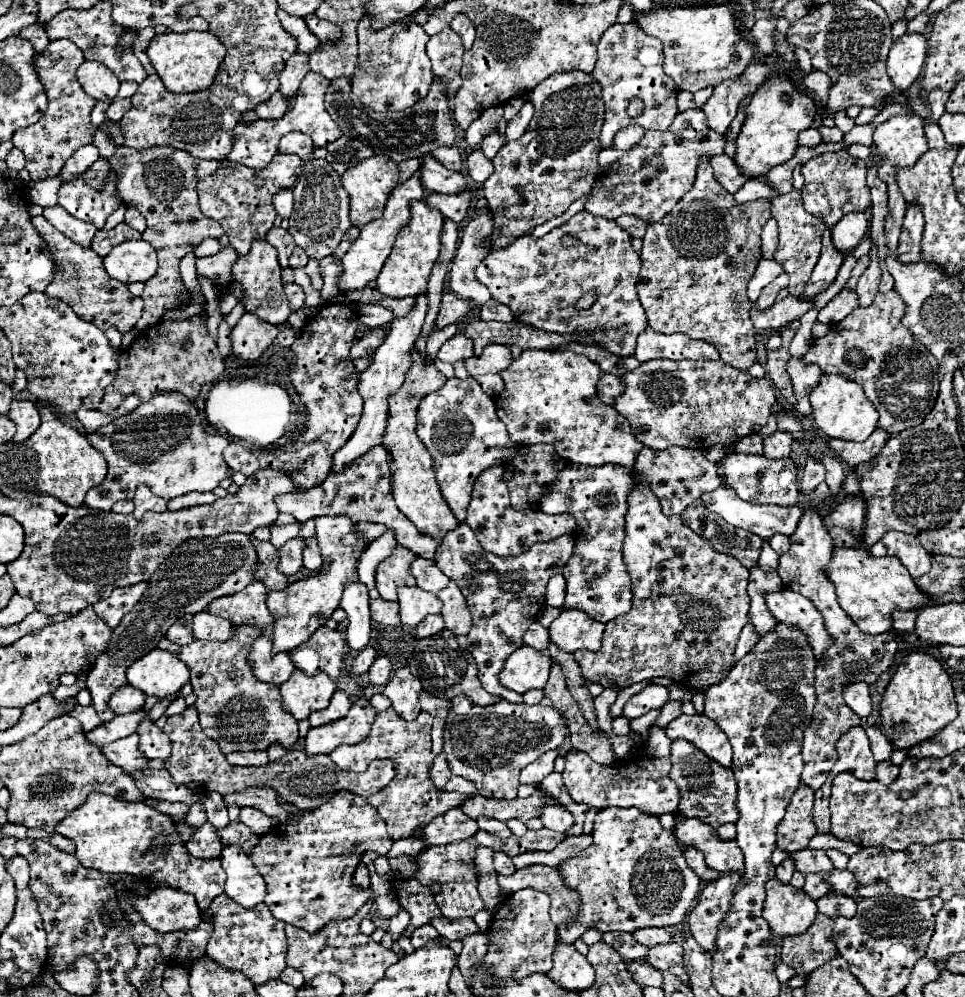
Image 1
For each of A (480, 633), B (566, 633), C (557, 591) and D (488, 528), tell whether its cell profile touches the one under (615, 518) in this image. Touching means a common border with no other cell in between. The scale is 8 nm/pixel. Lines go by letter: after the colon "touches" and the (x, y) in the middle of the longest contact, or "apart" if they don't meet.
A: touches (572, 555)
B: touches (586, 614)
C: touches (565, 589)
D: touches (560, 513)

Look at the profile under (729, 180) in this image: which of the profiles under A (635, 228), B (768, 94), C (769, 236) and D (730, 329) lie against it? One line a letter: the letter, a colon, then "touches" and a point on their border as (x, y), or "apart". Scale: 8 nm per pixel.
A: apart
B: touches (738, 168)
C: apart
D: touches (726, 189)

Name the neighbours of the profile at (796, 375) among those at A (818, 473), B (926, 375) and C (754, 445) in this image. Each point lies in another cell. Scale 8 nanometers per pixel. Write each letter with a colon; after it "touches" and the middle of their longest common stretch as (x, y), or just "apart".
A: apart
B: touches (812, 363)
C: apart

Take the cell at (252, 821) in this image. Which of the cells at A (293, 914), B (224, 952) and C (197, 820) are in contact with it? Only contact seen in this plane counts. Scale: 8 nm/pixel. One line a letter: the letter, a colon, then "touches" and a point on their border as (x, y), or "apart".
A: touches (267, 830)
B: apart
C: apart

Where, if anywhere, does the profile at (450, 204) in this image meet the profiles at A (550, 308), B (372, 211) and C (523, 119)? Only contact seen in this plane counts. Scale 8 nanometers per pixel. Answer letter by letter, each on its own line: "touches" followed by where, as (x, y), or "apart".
A: apart
B: apart
C: apart

